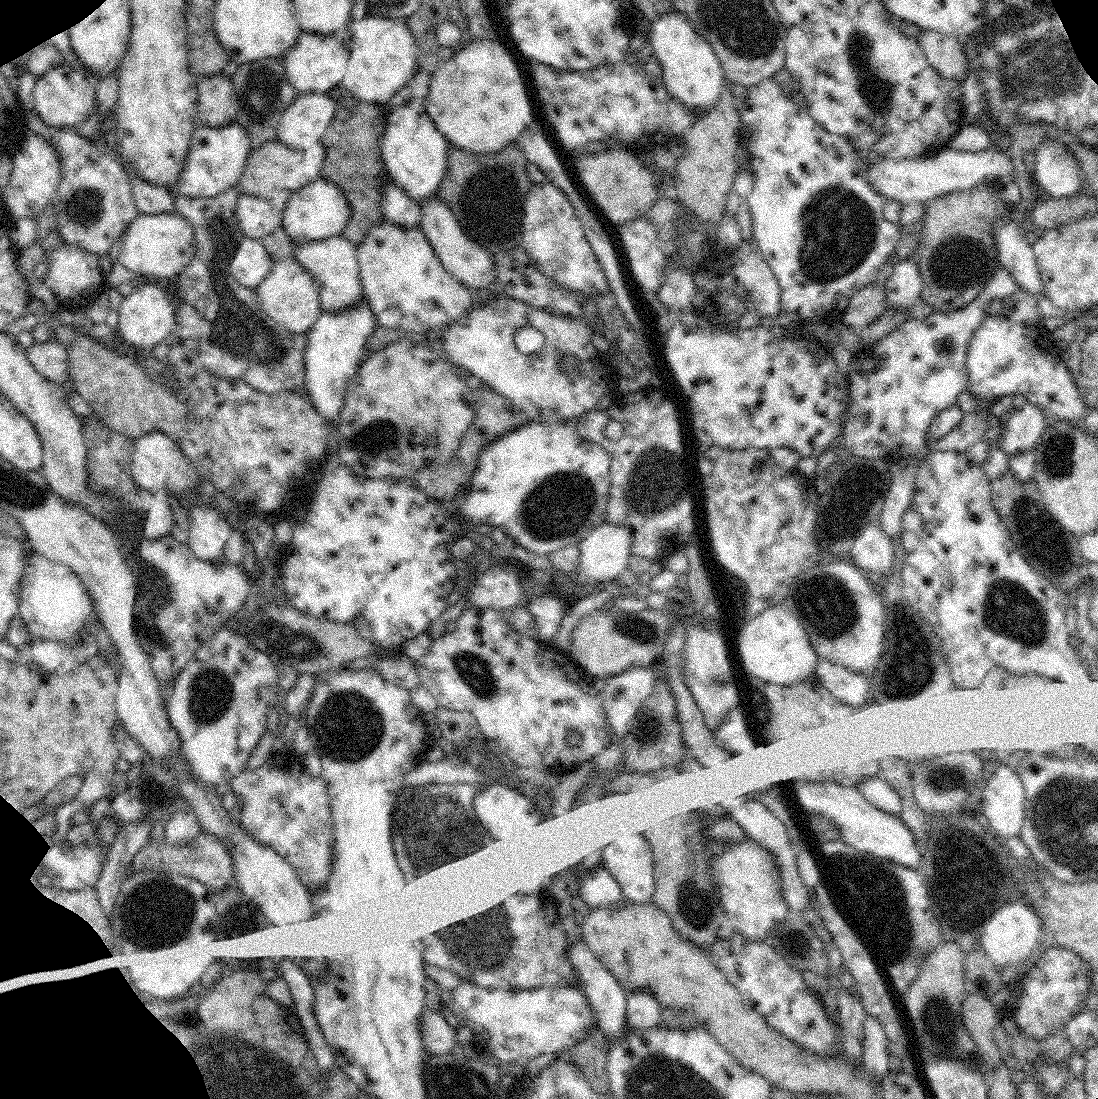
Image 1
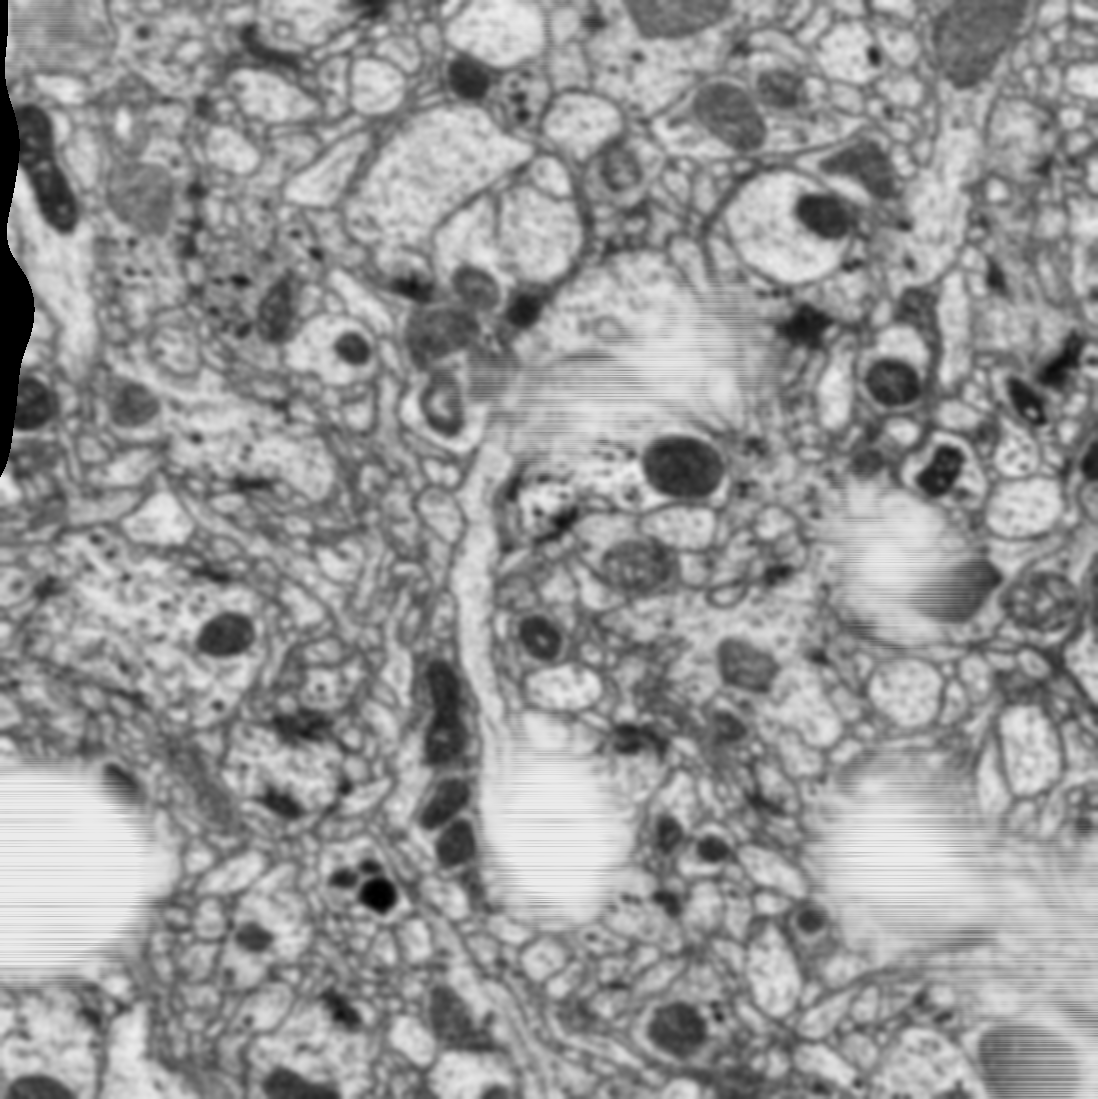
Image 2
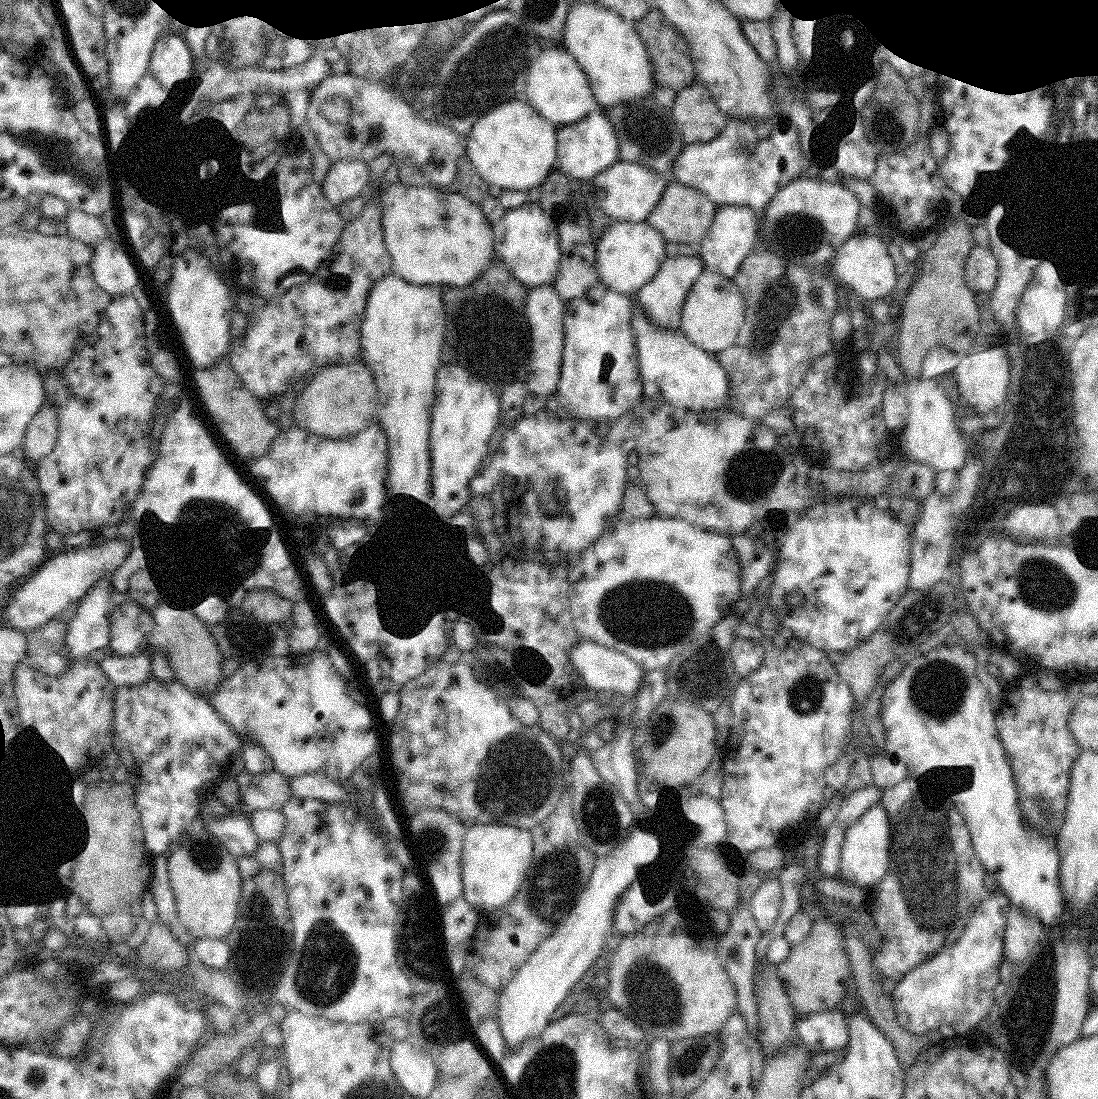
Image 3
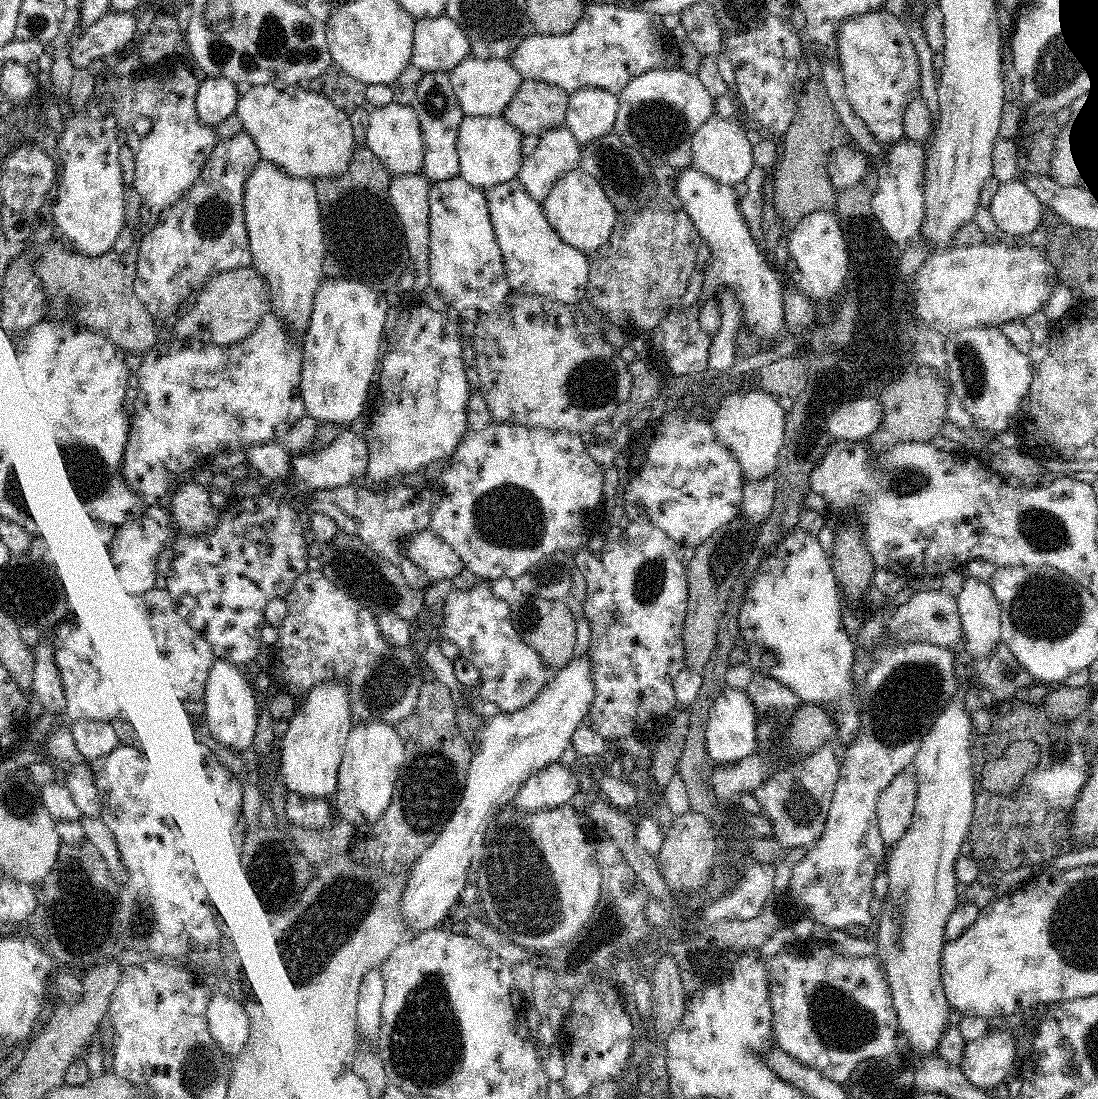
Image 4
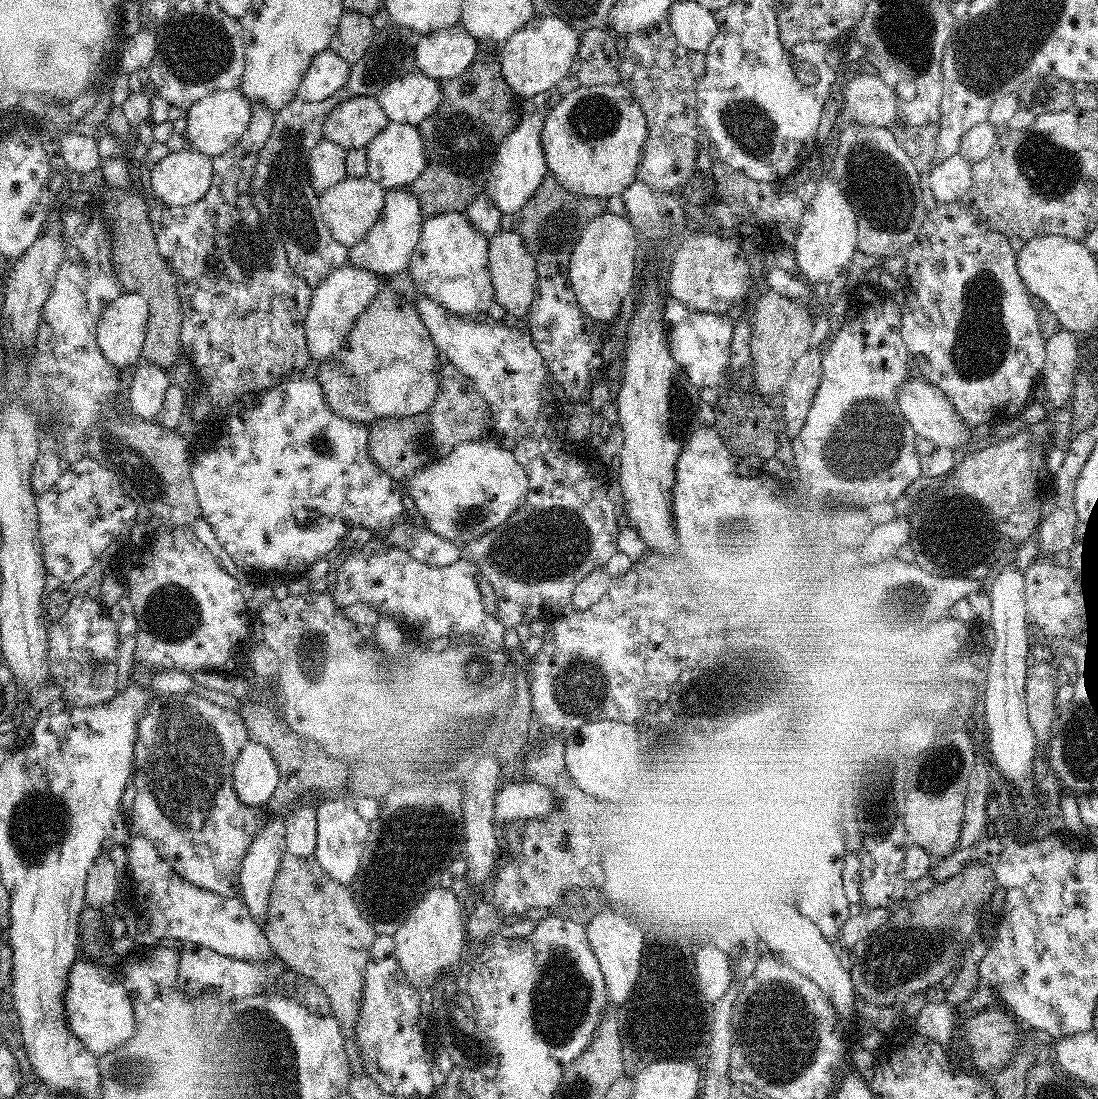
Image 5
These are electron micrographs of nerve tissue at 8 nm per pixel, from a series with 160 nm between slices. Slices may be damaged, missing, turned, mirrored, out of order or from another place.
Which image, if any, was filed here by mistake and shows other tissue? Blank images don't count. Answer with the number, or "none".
2

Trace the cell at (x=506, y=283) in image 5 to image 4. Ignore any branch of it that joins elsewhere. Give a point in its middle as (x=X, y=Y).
(x=410, y=196)

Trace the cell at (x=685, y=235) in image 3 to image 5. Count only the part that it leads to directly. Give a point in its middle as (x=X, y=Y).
(x=352, y=126)

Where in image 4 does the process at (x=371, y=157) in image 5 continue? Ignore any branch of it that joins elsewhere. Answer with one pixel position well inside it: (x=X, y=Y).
(x=488, y=151)

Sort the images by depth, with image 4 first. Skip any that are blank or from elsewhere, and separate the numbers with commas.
4, 3, 1, 5

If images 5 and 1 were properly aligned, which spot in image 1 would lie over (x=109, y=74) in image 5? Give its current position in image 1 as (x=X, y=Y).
(x=21, y=270)

